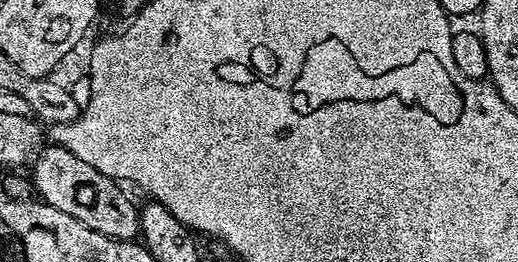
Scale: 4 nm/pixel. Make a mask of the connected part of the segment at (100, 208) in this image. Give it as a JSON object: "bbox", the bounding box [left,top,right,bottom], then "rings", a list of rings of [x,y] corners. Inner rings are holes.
{"bbox":[33,144,140,241],"rings":[[[44,144],[34,162],[33,189],[47,204],[57,207],[57,211],[65,211],[65,215],[73,215],[77,223],[85,223],[89,231],[101,231],[101,235],[109,235],[109,239],[118,241],[135,241],[140,236],[140,210],[123,194],[124,186],[112,181],[110,177],[101,175],[97,167],[89,167],[77,159],[63,145]]]}

